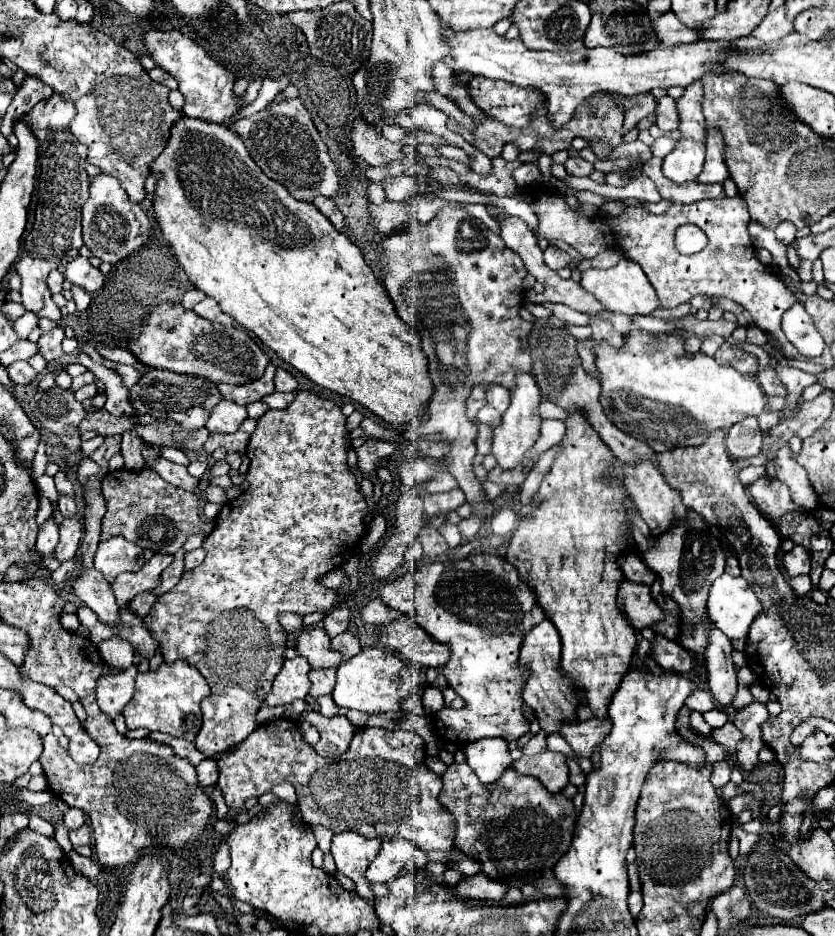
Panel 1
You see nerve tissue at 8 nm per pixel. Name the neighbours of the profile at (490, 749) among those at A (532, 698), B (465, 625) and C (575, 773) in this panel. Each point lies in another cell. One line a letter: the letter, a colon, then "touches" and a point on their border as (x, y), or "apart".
A: apart
B: touches (484, 738)
C: apart

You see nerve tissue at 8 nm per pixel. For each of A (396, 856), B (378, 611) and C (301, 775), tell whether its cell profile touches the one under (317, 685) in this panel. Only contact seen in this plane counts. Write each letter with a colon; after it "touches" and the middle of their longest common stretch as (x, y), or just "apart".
A: apart
B: apart
C: apart

